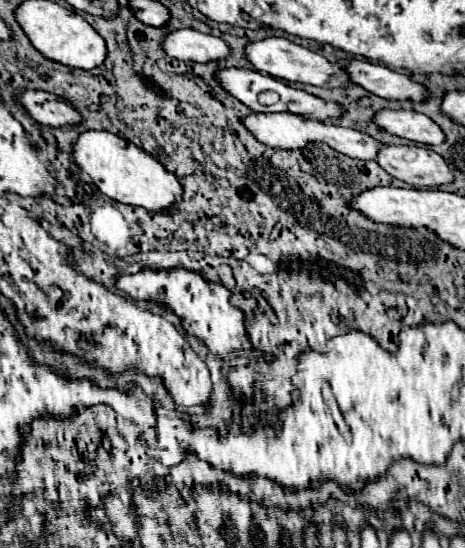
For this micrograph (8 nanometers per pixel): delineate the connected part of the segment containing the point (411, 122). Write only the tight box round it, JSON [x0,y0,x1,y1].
[372,108,444,144]

